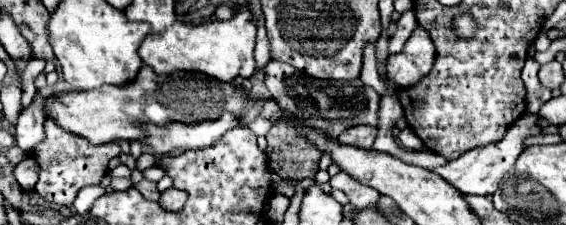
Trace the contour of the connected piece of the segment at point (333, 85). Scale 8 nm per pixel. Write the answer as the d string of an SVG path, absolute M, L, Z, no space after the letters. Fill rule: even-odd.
M276 60L268 62L264 74L272 98L280 104L282 110L286 110L286 114L294 114L296 118L302 118L302 122L306 122L308 126L318 126L324 134L330 134L330 138L336 138L340 132L344 132L350 126L356 124L376 126L378 122L376 114L378 114L380 96L372 88L364 86L358 78L348 82L318 80L302 74L300 70L294 70L294 66L290 64Z

